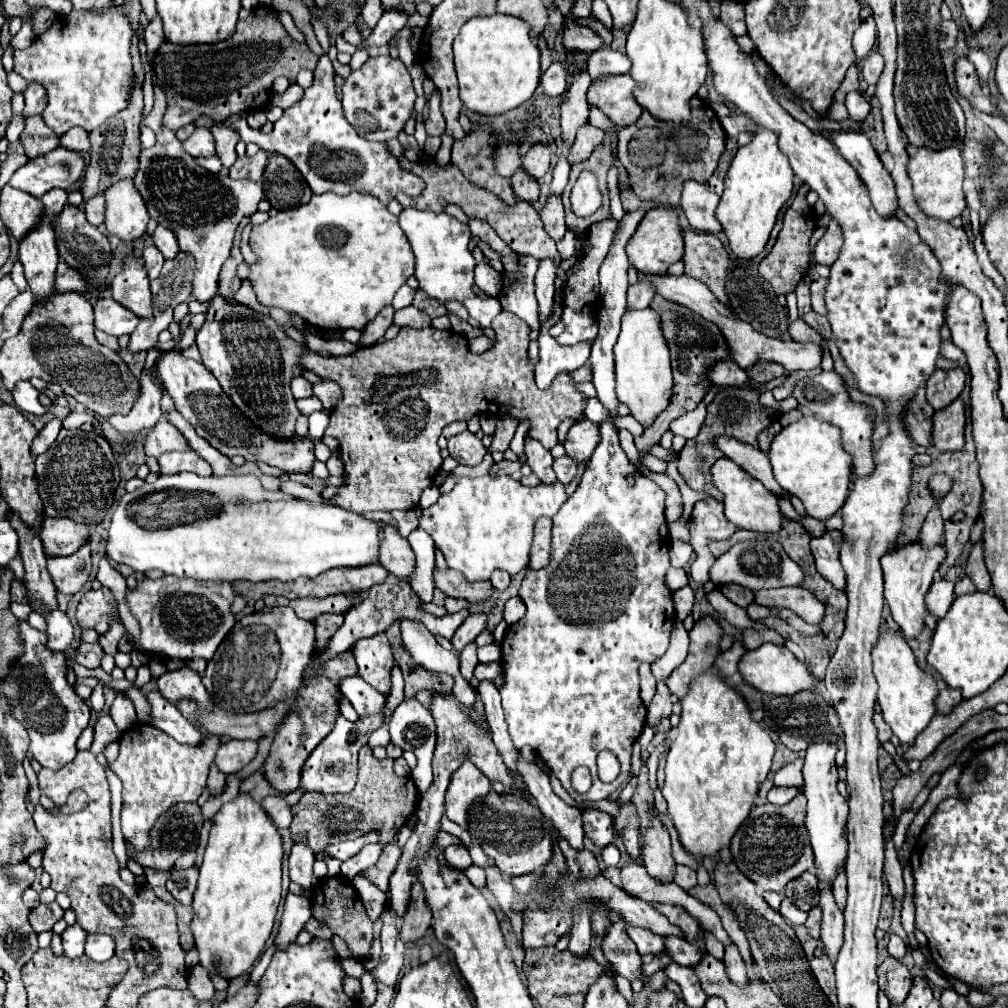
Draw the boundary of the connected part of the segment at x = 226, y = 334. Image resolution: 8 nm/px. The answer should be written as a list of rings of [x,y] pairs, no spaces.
[[[222,296],[210,300],[204,316],[206,320],[196,334],[202,364],[214,374],[234,404],[262,430],[282,438],[294,436],[294,422],[300,412],[290,392],[290,380],[302,372],[298,364],[302,348],[270,316],[244,304],[232,304]]]

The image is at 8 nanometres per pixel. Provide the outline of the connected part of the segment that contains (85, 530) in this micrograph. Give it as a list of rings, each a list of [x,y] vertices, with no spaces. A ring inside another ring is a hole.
[[[46,518],[42,524],[40,540],[46,556],[70,556],[84,544],[90,544],[92,526],[66,518]]]

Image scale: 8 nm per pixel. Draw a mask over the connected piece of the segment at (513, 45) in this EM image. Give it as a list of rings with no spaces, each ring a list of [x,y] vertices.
[[[508,14],[478,16],[478,18],[470,18],[460,28],[460,34],[454,40],[454,66],[460,84],[460,100],[468,110],[488,114],[488,116],[504,114],[512,108],[518,108],[522,102],[526,102],[538,88],[540,48],[530,38],[530,24],[526,24],[522,18],[508,16]]]

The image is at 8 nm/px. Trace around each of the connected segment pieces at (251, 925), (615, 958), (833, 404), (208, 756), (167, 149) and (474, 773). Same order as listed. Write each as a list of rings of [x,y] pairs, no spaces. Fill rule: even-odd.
[[[238,794],[212,818],[210,840],[194,892],[192,932],[200,964],[226,980],[244,974],[264,952],[280,904],[282,836],[270,814],[250,794]]]
[[[618,920],[616,924],[610,926],[608,934],[602,940],[602,952],[604,958],[608,962],[608,966],[616,972],[622,974],[628,980],[640,978],[642,982],[646,982],[646,978],[640,974],[640,954],[634,948],[634,942],[622,932],[622,928],[626,926],[624,920]]]
[[[832,370],[832,372],[820,372],[816,376],[806,376],[796,382],[792,396],[798,400],[800,406],[806,406],[808,410],[814,412],[814,416],[838,426],[842,430],[842,444],[844,448],[852,454],[854,460],[854,474],[864,476],[872,472],[872,422],[868,420],[868,410],[870,406],[852,402],[848,392],[842,386],[842,378]]]
[[[134,724],[122,732],[120,754],[110,768],[124,784],[122,790],[122,834],[128,844],[142,852],[150,844],[150,828],[166,810],[178,802],[196,802],[206,788],[206,778],[220,736],[208,736],[198,746],[180,744],[162,730],[146,724]]]
[[[154,88],[154,92],[154,110],[150,112],[150,116],[144,118],[144,124],[154,130],[156,144],[150,150],[140,152],[140,166],[134,182],[146,202],[150,216],[158,224],[170,222],[180,248],[194,254],[196,276],[192,298],[198,302],[206,302],[218,292],[218,274],[222,264],[226,262],[226,256],[230,256],[238,222],[258,210],[258,202],[264,198],[264,190],[262,184],[254,180],[232,180],[230,176],[212,174],[198,166],[198,162],[182,150],[176,134],[162,124],[166,94],[160,88]]]
[[[470,762],[462,764],[446,792],[446,816],[456,822],[462,830],[468,830],[470,808],[476,800],[482,800],[490,792],[490,780]]]

